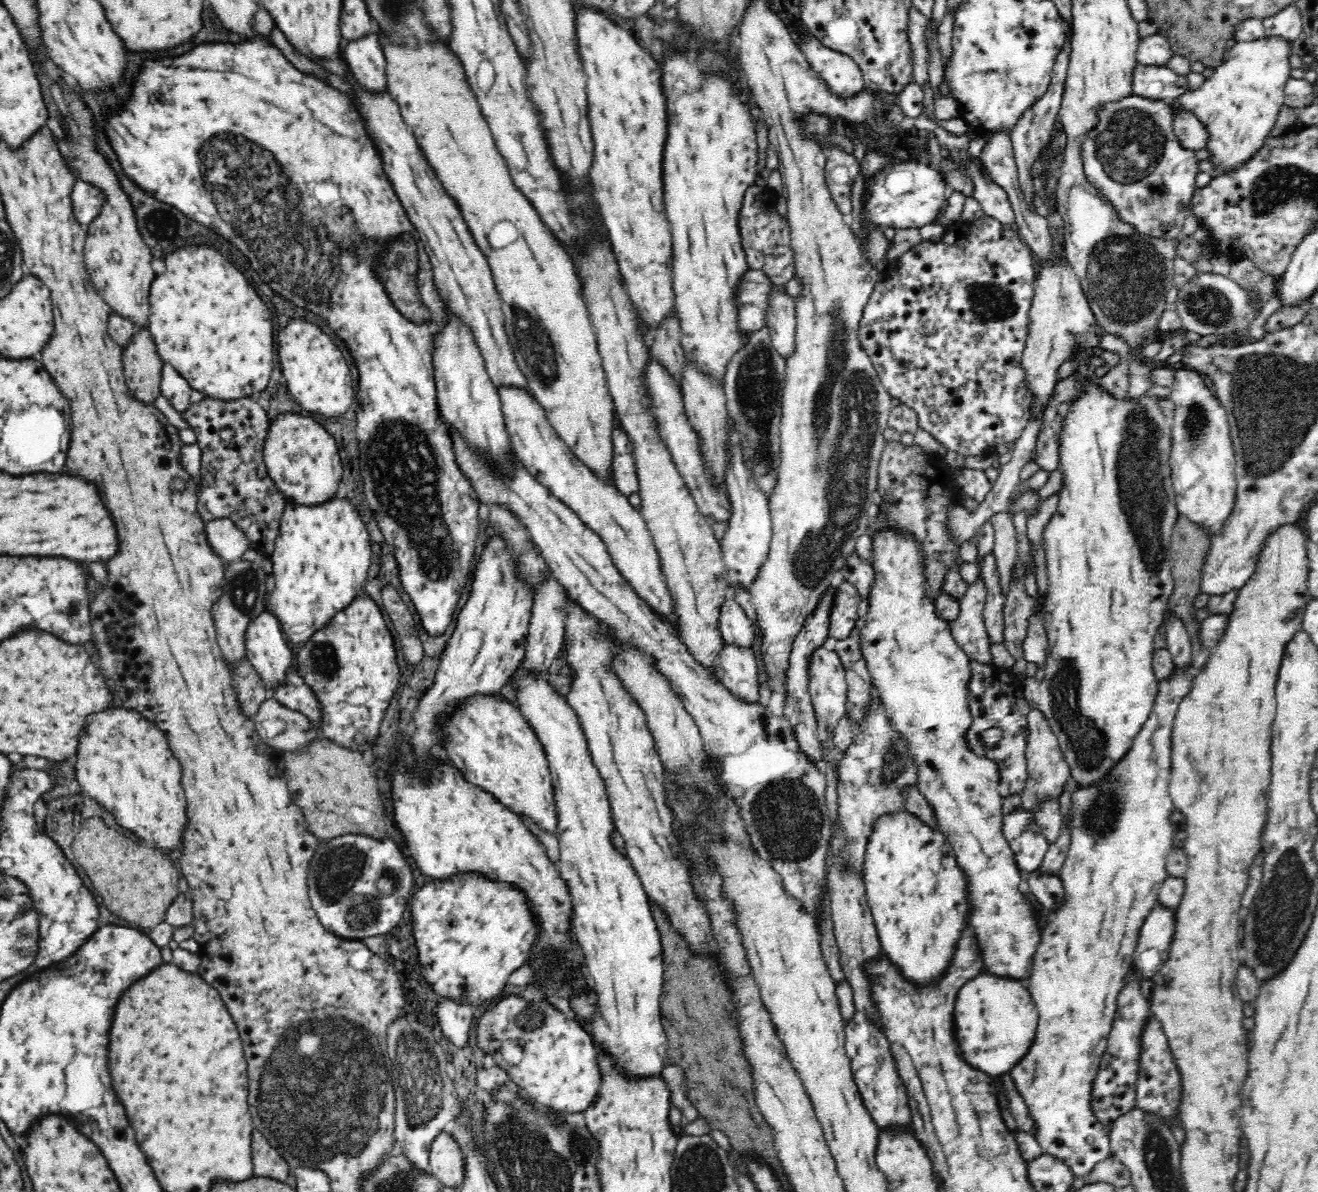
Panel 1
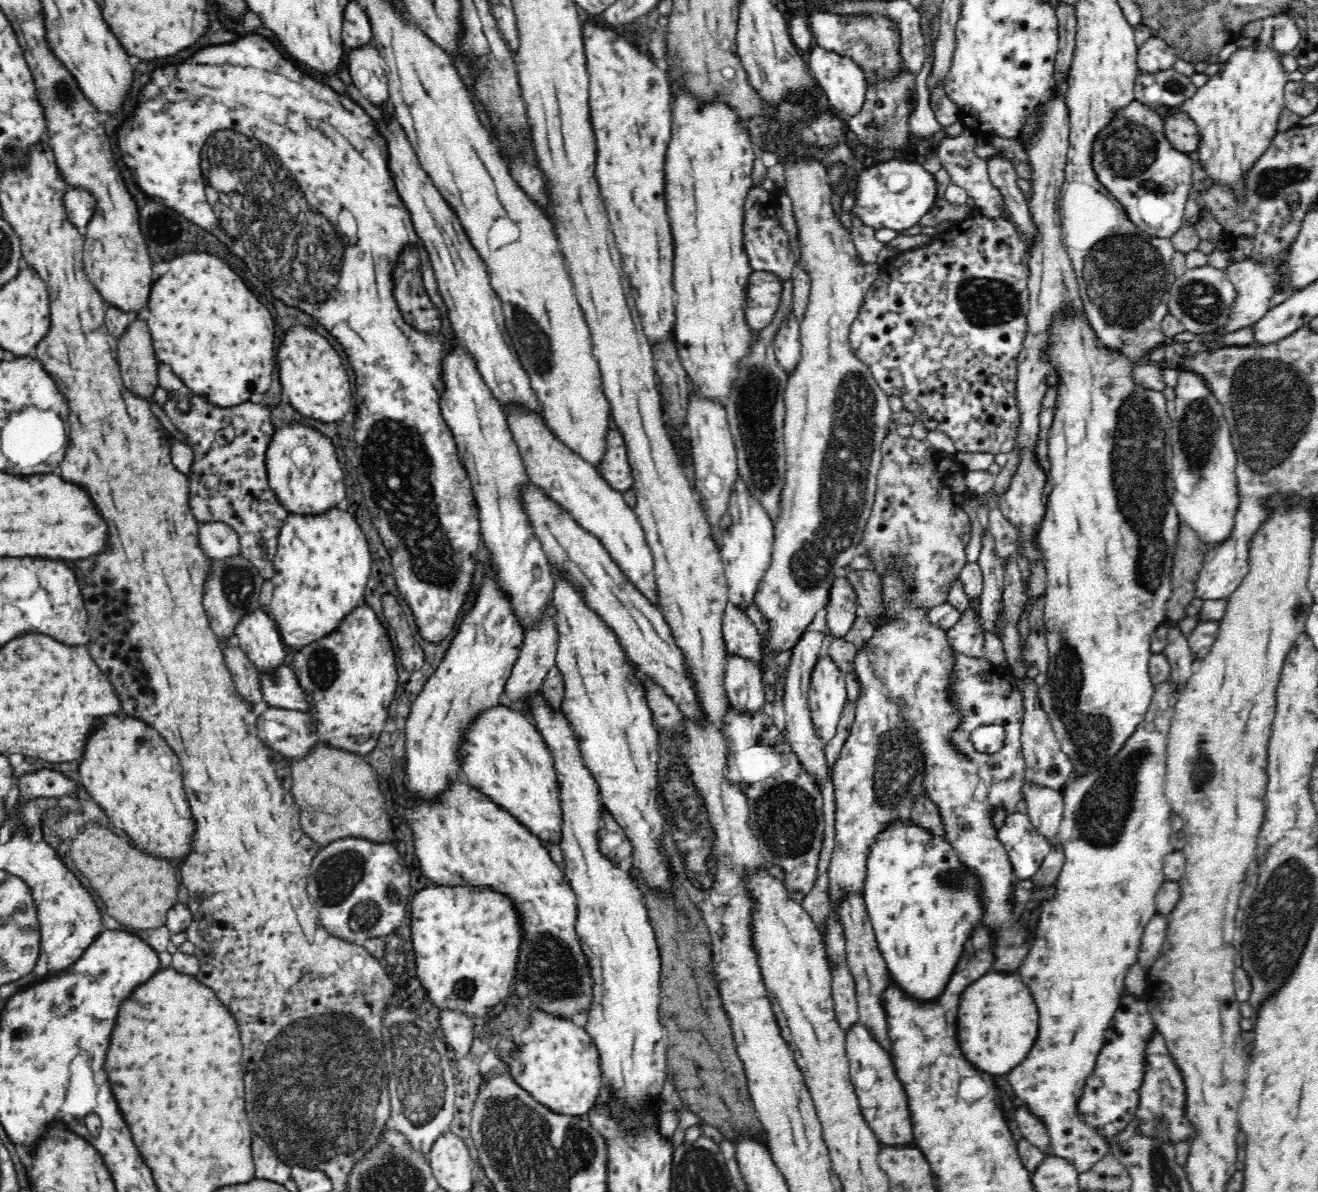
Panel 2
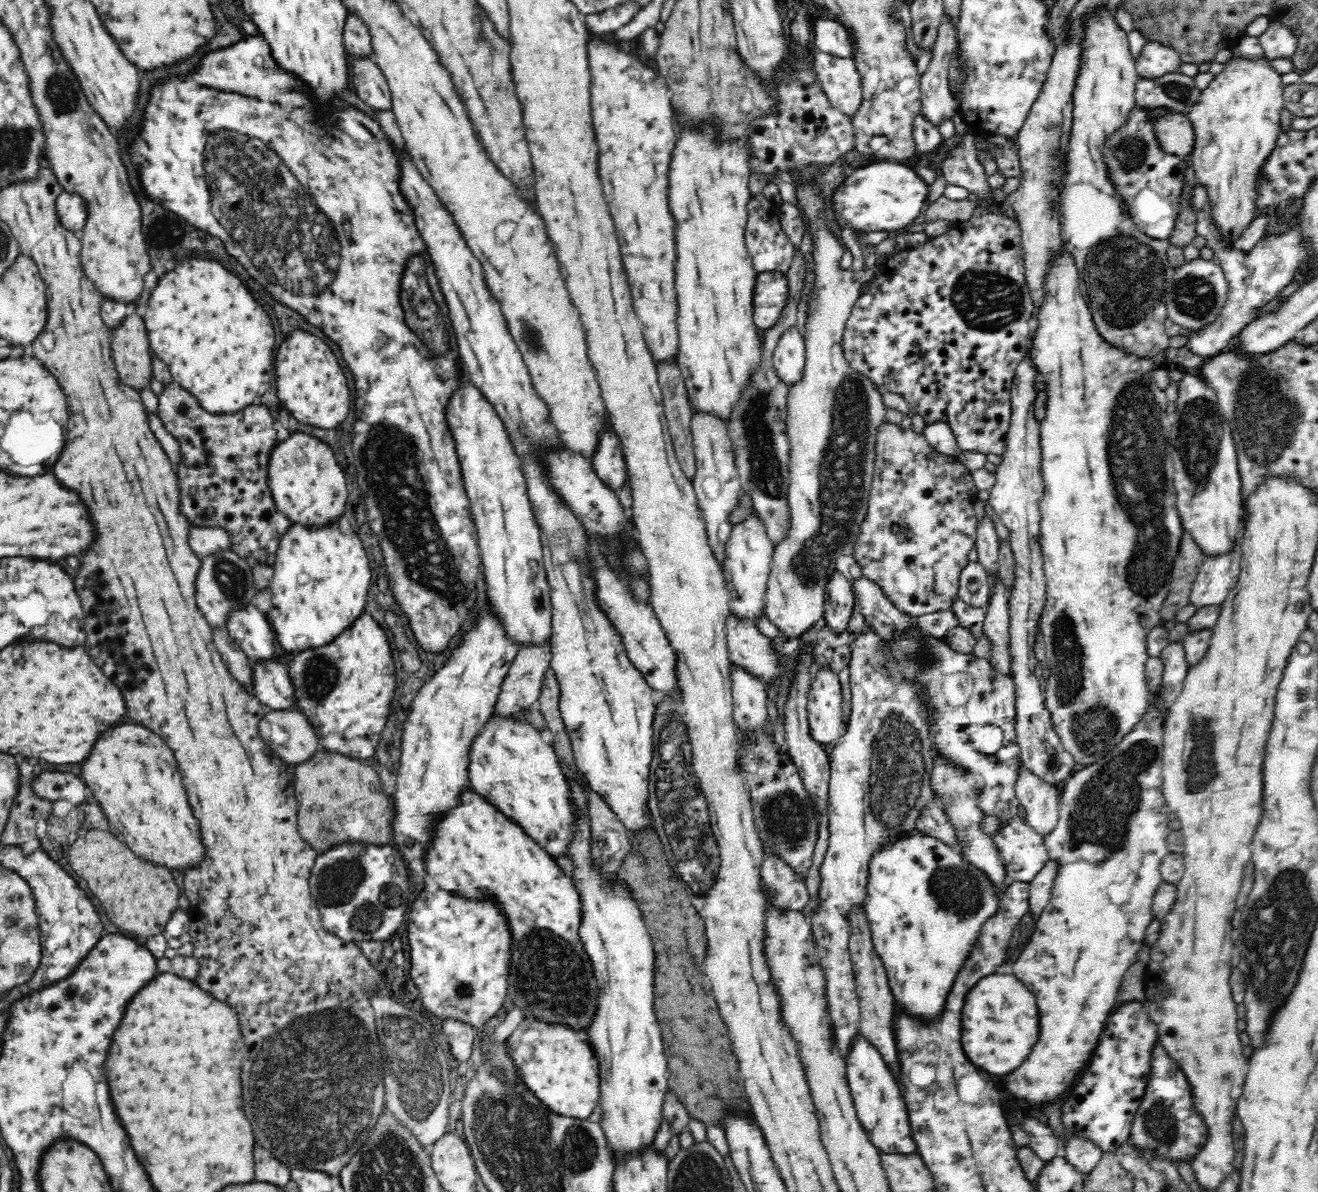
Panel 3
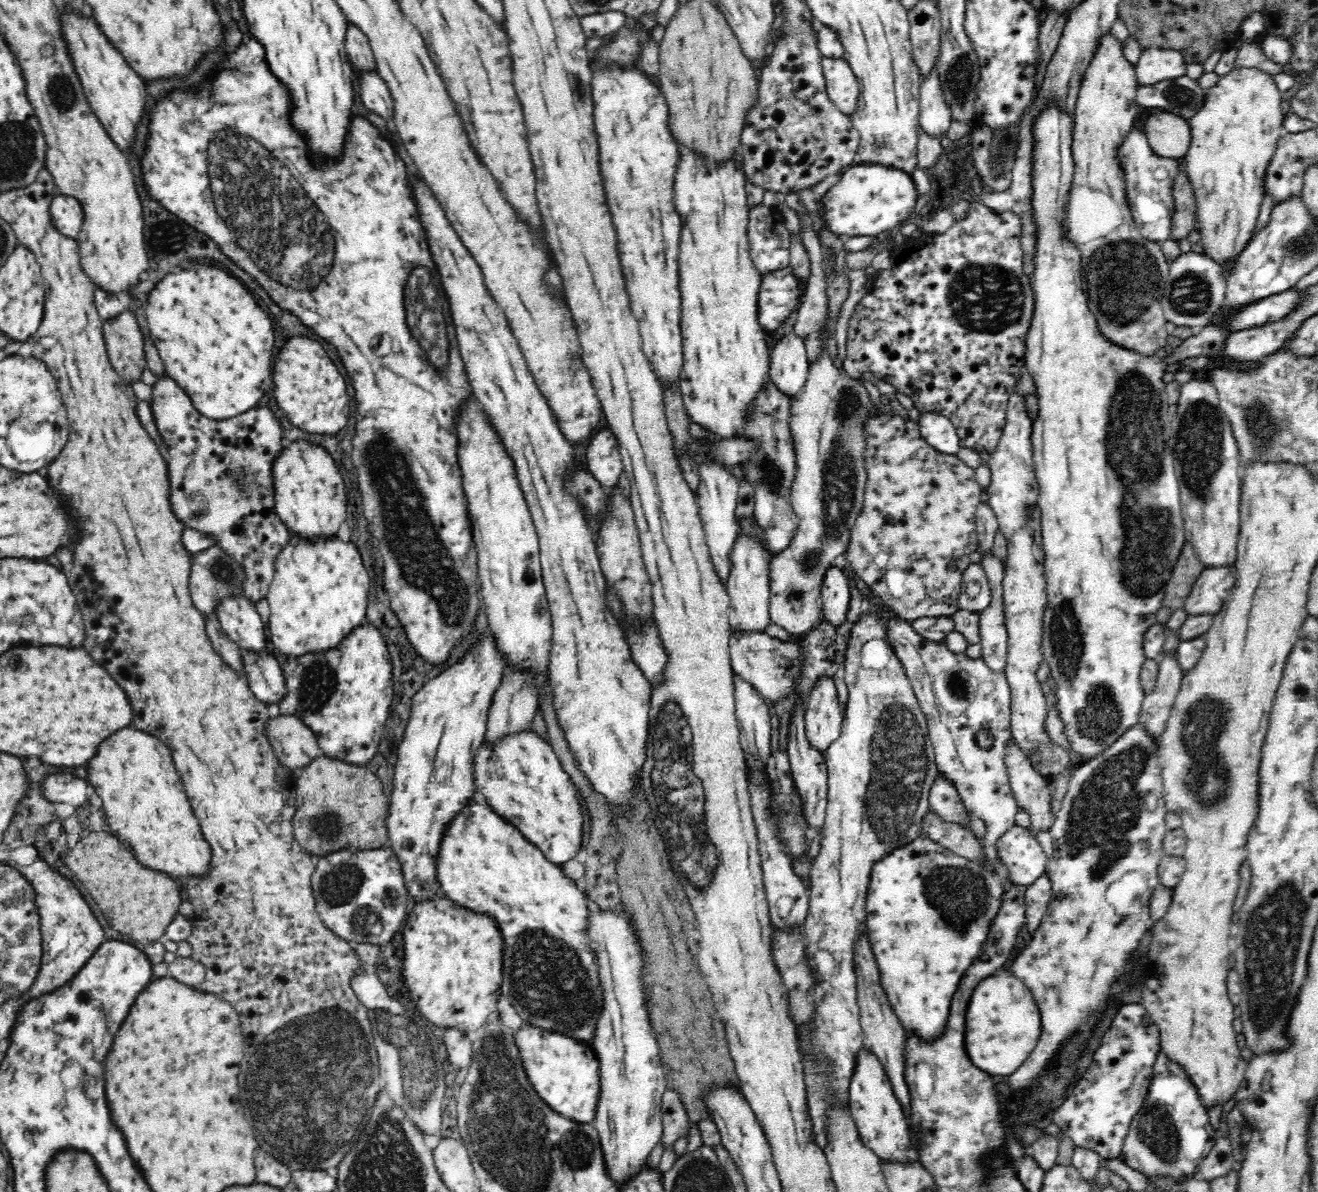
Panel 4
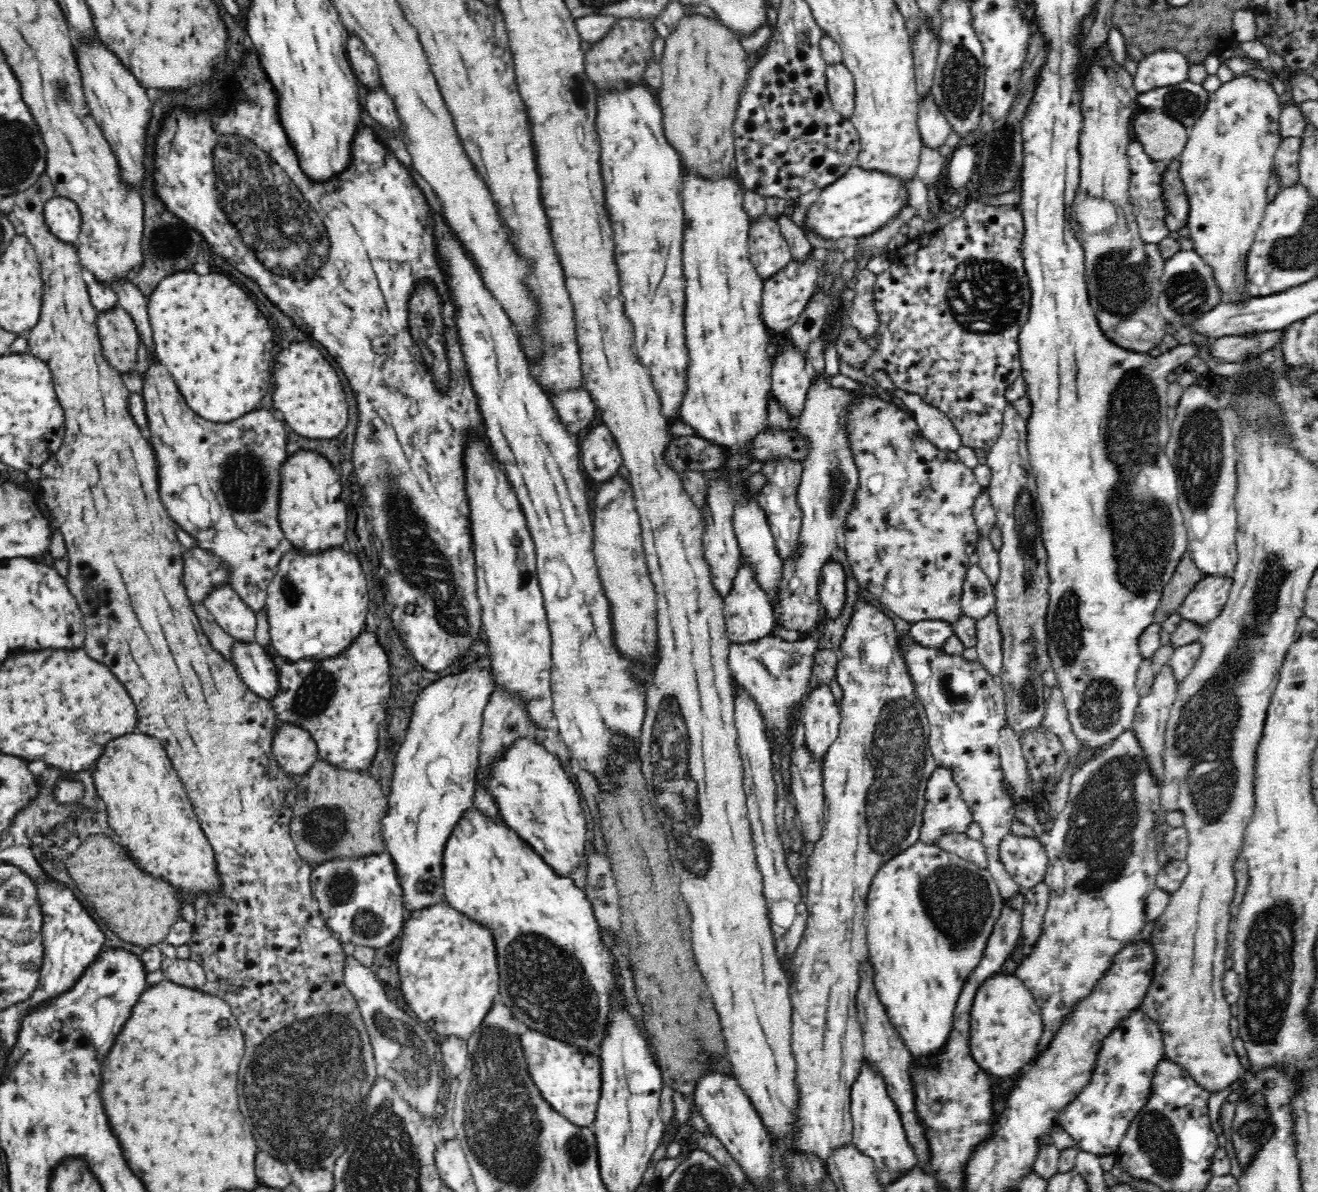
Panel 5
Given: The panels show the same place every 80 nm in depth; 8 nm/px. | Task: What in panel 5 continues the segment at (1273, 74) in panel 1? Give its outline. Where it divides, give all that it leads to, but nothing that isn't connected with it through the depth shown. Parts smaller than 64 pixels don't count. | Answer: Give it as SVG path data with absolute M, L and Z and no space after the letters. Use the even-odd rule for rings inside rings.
M1244 73L1243 76L1238 75L1233 80L1228 80L1228 82L1221 82L1220 86L1214 92L1209 93L1205 109L1186 130L1188 133L1188 142L1186 148L1184 148L1184 152L1182 152L1182 155L1178 159L1181 161L1180 174L1182 181L1184 181L1184 185L1186 185L1186 193L1188 193L1188 199L1190 199L1190 214L1188 214L1187 226L1190 234L1189 238L1194 245L1193 250L1201 254L1202 258L1205 258L1206 262L1214 267L1214 275L1216 275L1218 285L1222 287L1222 294L1224 296L1222 301L1245 301L1248 299L1242 297L1241 294L1245 260L1256 231L1261 225L1263 216L1265 215L1265 208L1267 206L1266 189L1268 188L1268 180L1271 177L1272 165L1274 163L1273 157L1276 155L1277 148L1280 146L1282 140L1282 131L1280 130L1279 123L1281 110L1282 104L1280 103L1280 97L1274 91L1271 81L1260 80L1260 78L1254 78L1254 76Z

